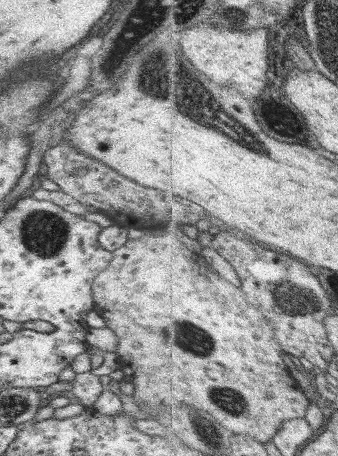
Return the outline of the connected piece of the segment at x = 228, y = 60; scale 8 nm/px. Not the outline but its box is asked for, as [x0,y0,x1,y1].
[181,24,269,96]

